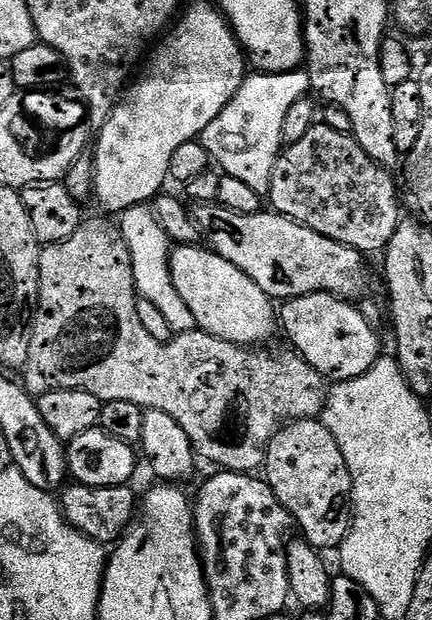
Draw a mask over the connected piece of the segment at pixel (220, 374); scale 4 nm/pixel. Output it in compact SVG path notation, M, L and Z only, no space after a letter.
M88 217L69 236L69 240L61 240L52 246L43 246L39 251L39 305L35 307L35 316L31 328L31 343L29 344L29 360L23 365L21 371L21 382L28 394L38 396L48 394L54 390L80 390L89 392L89 396L97 396L99 401L112 402L113 400L129 400L133 404L142 406L144 411L160 410L169 412L181 428L191 438L195 445L195 453L200 459L212 462L219 470L232 470L238 474L250 474L264 469L267 461L267 449L273 440L273 436L284 425L289 422L296 422L302 418L319 418L323 413L323 406L327 403L328 383L300 354L290 349L279 350L276 354L270 354L267 348L248 348L238 346L232 342L226 342L220 338L212 338L210 334L192 332L172 337L170 342L153 340L141 324L141 316L137 316L137 304L139 298L133 280L133 260L129 256L129 244L125 244L125 236L119 231L114 221L103 218Z

